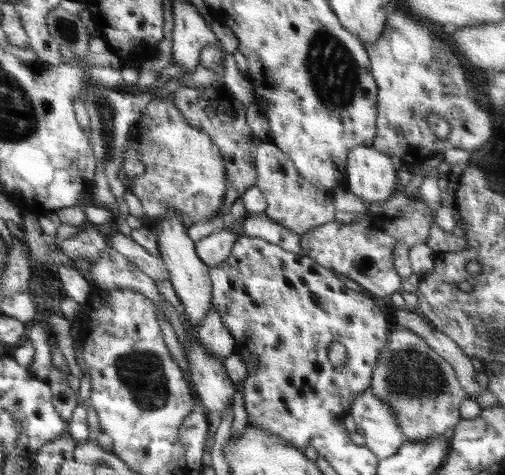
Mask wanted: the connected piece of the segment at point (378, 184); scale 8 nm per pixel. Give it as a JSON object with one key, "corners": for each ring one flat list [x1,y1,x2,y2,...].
{"corners":[[358,145,348,151,345,187,364,199,368,206,372,202,384,202,399,188,397,170,390,155,378,152,373,145]]}

